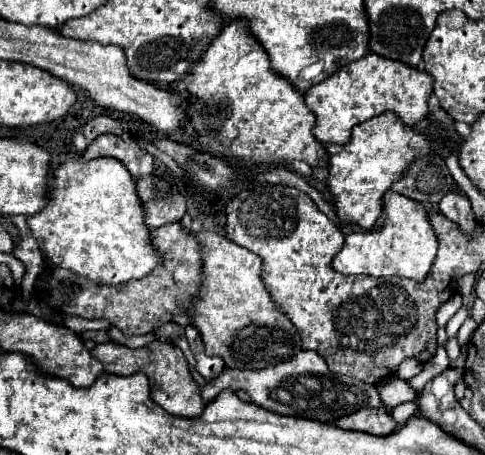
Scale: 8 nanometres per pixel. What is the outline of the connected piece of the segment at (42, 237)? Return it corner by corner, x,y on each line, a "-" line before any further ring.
96,158
88,162
70,160
54,170
50,200
38,214
28,218
28,226
48,264
78,272
96,284
118,286
128,280
140,280
158,266
158,250
150,246
150,228
144,222
146,216
140,204
134,176
116,158

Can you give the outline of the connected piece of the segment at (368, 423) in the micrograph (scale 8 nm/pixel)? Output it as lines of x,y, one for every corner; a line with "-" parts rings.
364,408
364,410
358,410
350,416
342,416
336,422
336,426
346,428
346,430
368,432
368,434
376,434
376,436
388,436
394,432
396,422
382,408

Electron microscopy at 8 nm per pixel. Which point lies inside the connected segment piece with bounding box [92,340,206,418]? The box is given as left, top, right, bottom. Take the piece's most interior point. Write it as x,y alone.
173,387

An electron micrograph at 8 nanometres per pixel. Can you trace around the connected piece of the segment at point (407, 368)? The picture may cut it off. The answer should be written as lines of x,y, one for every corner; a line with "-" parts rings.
408,358
408,360
404,360
402,362
402,366
398,368
398,378
402,378
402,380
408,380
408,378
412,378
412,376
416,376
416,374
420,374
422,372
422,368
424,368
424,362
418,362
418,360
414,360
414,358

